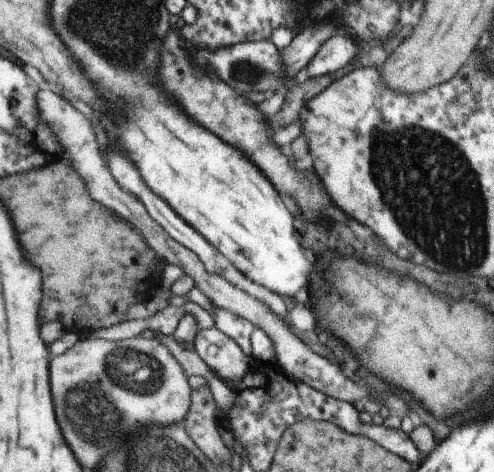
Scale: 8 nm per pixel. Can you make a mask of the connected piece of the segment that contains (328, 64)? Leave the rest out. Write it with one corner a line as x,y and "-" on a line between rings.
343,32
332,34
305,65
310,78
334,73
354,59
361,48
361,44
352,36

